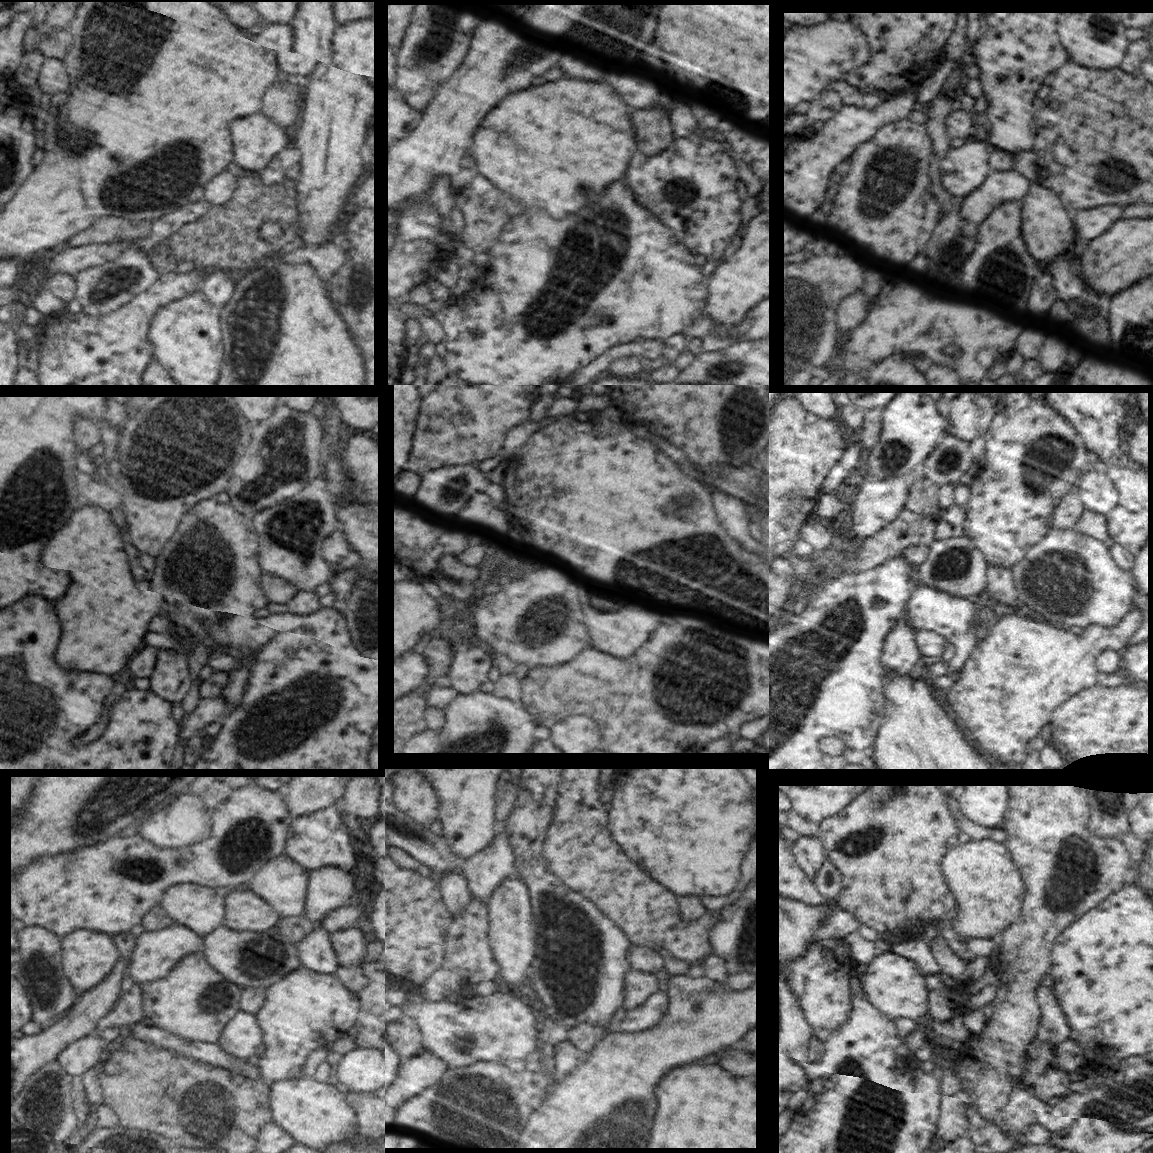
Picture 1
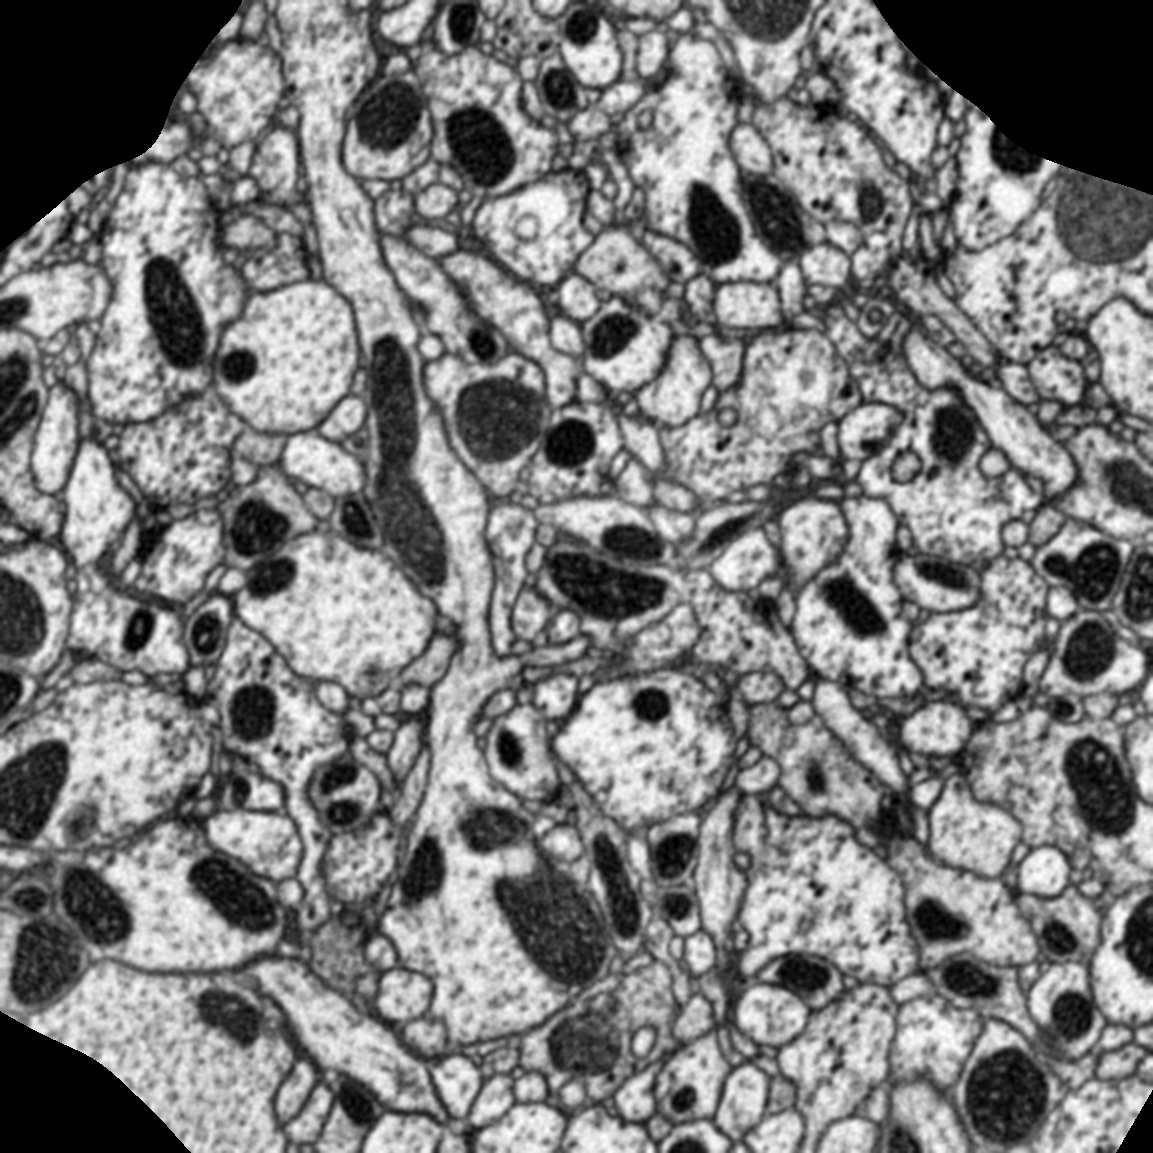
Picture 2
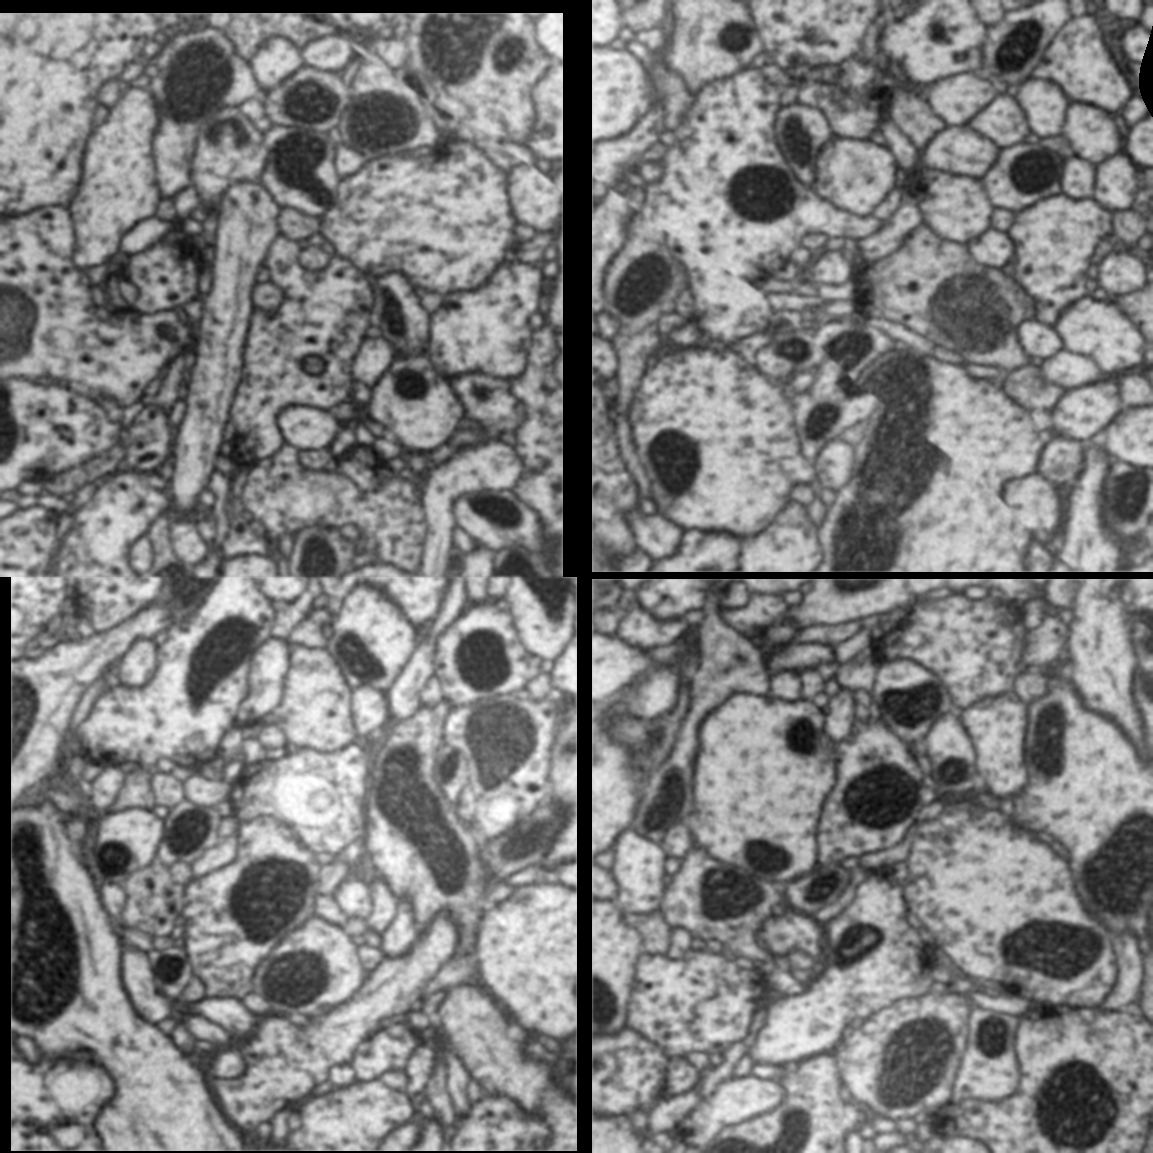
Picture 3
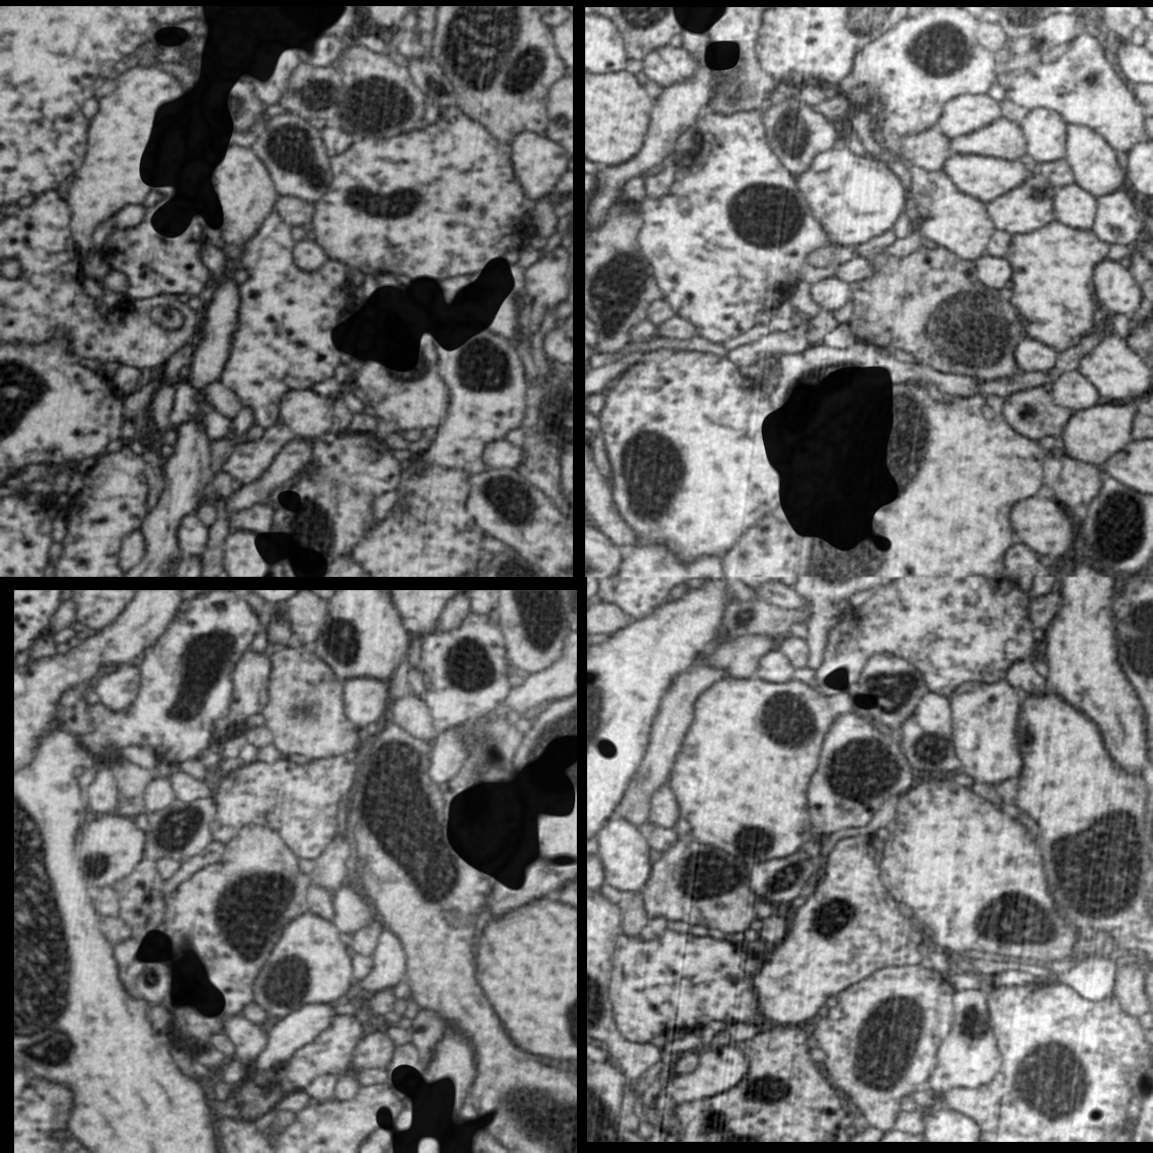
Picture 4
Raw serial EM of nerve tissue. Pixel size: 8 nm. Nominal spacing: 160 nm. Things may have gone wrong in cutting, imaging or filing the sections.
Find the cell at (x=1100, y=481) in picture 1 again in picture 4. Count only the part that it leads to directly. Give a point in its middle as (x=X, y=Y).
(x=351, y=914)

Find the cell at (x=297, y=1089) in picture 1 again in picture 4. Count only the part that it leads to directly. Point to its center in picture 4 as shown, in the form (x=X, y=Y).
(x=1117, y=371)

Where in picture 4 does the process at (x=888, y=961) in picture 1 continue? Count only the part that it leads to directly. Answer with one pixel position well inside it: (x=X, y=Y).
(x=539, y=162)

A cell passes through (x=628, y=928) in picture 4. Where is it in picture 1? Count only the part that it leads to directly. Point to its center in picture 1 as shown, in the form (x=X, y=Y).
(x=654, y=130)

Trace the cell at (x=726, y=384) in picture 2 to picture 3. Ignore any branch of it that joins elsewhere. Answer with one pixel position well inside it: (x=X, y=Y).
(x=321, y=555)

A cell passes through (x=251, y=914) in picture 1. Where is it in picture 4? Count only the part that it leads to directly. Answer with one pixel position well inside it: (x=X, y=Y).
(x=1004, y=140)

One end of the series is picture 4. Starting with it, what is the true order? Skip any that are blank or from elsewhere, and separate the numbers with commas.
4, 3, 2, 1

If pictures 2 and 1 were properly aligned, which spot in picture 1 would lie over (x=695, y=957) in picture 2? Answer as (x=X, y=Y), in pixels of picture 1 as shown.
(x=73, y=1060)

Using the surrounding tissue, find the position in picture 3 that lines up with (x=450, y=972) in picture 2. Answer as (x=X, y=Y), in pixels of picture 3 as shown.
(x=984, y=472)

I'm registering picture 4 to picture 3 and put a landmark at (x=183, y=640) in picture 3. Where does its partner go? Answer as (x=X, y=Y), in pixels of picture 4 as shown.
(x=173, y=645)

